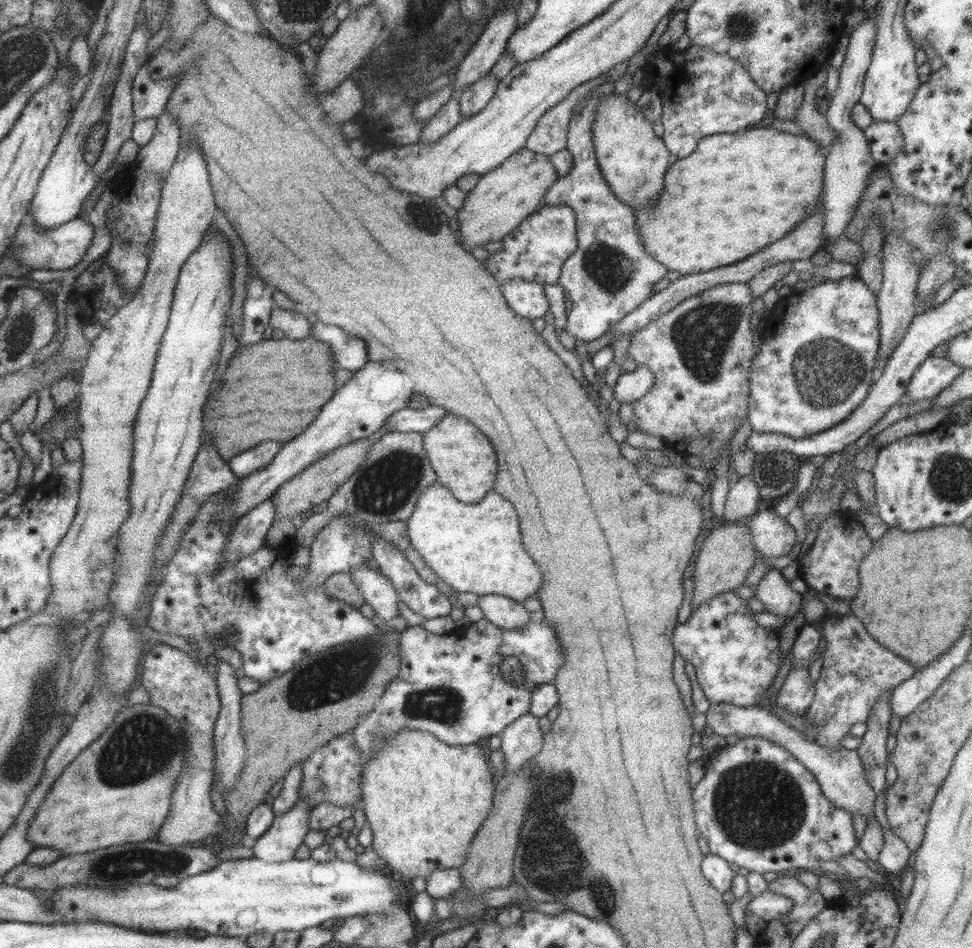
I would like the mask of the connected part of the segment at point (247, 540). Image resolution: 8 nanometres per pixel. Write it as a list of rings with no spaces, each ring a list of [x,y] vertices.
[[[269,497],[239,517],[236,526],[227,536],[226,552],[222,555],[224,560],[231,565],[242,556],[256,552],[262,546],[265,532],[273,523],[275,514],[276,509]]]

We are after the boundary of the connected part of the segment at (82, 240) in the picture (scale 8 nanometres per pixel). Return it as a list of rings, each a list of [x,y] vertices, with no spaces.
[[[27,214],[19,222],[15,236],[9,242],[5,253],[11,253],[13,259],[17,259],[17,261],[21,261],[21,263],[25,263],[25,265],[34,269],[69,270],[75,264],[79,264],[79,261],[87,252],[87,246],[91,244],[91,238],[93,238],[93,226],[86,218],[77,216],[69,222],[63,222],[61,226],[55,226],[51,230],[43,230]]]

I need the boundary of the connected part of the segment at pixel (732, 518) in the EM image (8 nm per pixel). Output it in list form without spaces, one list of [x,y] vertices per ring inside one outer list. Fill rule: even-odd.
[[[743,476],[728,488],[722,521],[737,523],[741,519],[748,520],[758,511],[758,489],[750,476]]]

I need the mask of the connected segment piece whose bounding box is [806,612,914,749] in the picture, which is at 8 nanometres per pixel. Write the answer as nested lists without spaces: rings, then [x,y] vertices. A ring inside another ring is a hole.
[[[827,612],[821,621],[813,624],[825,640],[825,650],[820,654],[822,666],[814,683],[815,692],[806,711],[807,721],[815,727],[813,741],[821,747],[837,749],[841,739],[849,734],[849,727],[856,722],[867,722],[871,707],[879,695],[891,690],[903,680],[912,678],[913,665],[907,659],[895,656],[879,645],[854,615],[833,615]],[[859,668],[868,668],[869,678],[857,676]]]

